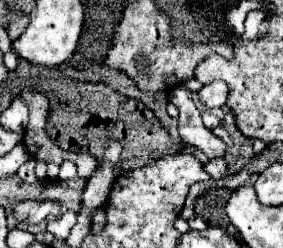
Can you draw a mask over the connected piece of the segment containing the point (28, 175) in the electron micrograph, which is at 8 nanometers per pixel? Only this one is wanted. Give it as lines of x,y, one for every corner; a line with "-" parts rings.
30,158
27,162
24,162
18,170
18,176
24,180
24,182
36,182
35,166
37,161
34,158

